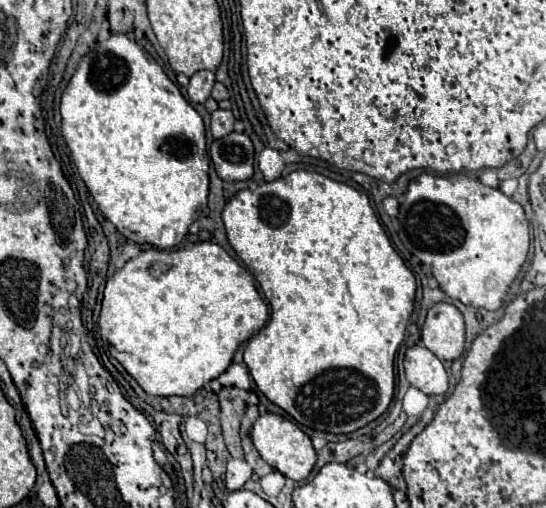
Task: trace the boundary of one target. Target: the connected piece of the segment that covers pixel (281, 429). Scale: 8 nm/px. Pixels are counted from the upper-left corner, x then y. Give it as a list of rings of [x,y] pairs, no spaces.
[[[281,414],[259,416],[253,424],[251,440],[253,440],[257,452],[261,454],[261,458],[291,480],[305,480],[315,466],[317,452],[311,444],[311,438],[297,424],[293,424],[289,418],[285,418]]]

